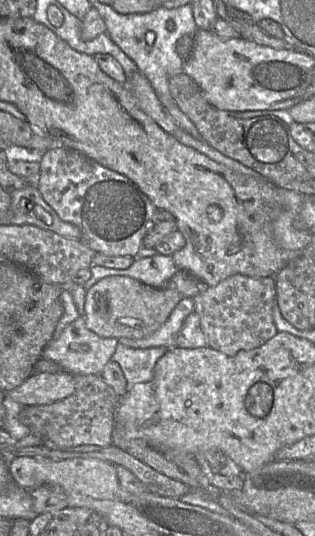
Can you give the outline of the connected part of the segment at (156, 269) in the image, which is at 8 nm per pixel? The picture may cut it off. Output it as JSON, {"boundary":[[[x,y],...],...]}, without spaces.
{"boundary":[[[156,253],[145,258],[136,258],[126,269],[112,269],[91,265],[91,276],[83,284],[87,291],[100,279],[108,276],[128,276],[154,288],[162,288],[167,281],[179,270],[171,255]]]}

